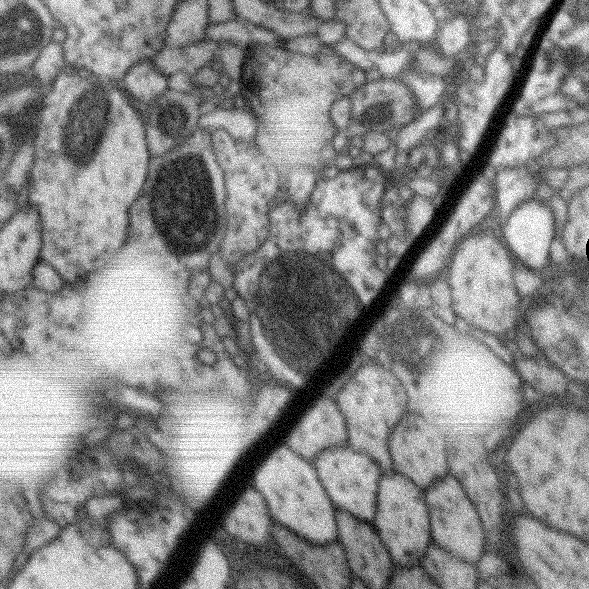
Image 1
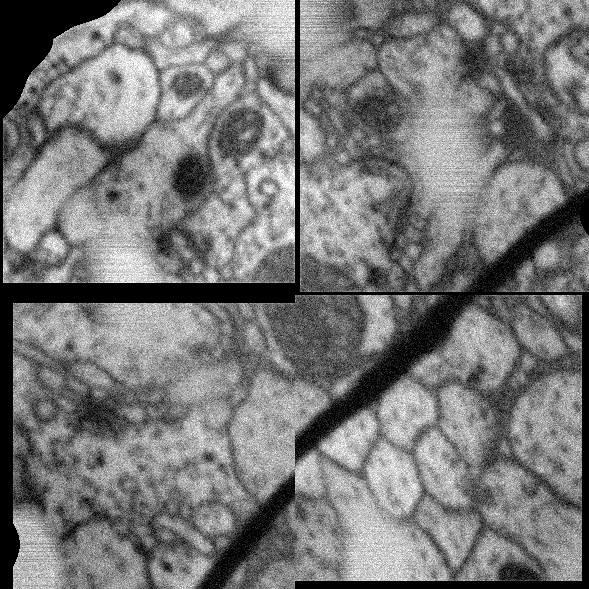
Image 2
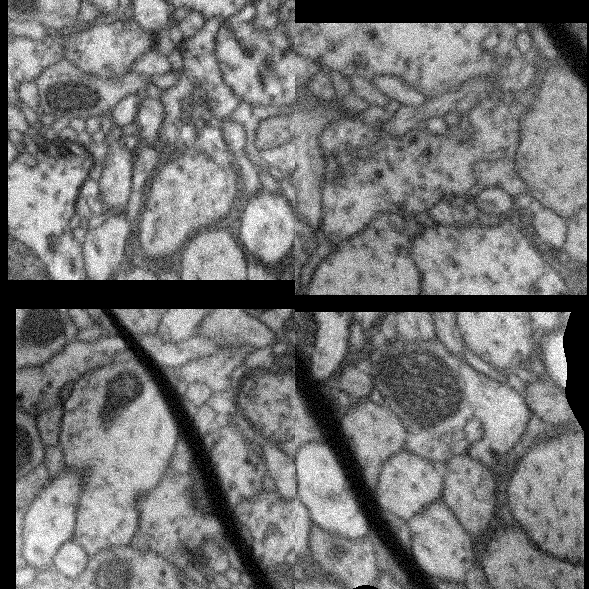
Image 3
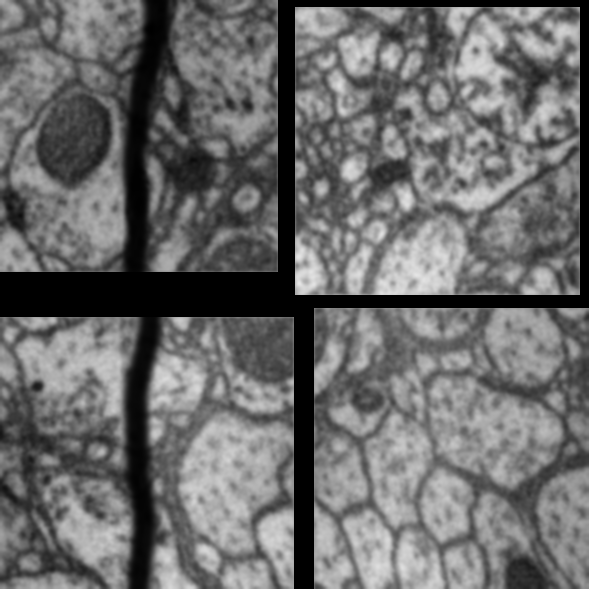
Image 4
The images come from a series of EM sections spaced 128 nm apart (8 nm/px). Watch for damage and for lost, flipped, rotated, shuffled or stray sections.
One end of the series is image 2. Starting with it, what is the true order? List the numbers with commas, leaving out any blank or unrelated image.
2, 3, 1, 4

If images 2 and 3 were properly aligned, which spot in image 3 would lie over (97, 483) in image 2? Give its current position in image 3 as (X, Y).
(376, 184)

